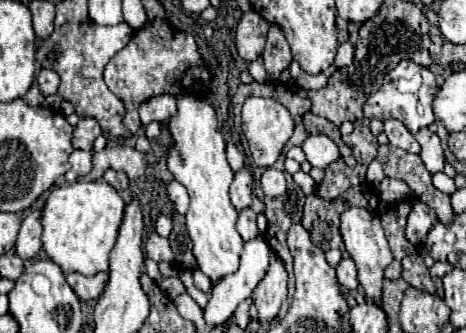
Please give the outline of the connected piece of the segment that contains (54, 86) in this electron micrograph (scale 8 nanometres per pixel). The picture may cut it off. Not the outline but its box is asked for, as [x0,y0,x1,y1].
[37,69,61,95]

